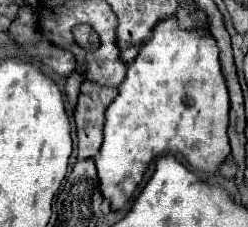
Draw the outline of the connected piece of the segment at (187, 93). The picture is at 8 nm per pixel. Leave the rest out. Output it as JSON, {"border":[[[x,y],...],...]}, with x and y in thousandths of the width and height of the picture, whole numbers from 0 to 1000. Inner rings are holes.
{"border":[[[702,84],[645,93],[621,145],[565,207],[556,251],[524,278],[508,348],[476,383],[476,427],[427,480],[419,630],[387,692],[387,753],[403,797],[411,868],[444,885],[444,921],[476,930],[532,868],[540,833],[581,780],[605,709],[645,692],[645,674],[726,674],[790,744],[839,771],[871,762],[895,709],[927,683],[919,621],[919,489],[927,427],[879,269],[879,207],[863,163],[831,163],[806,137],[742,137]]]}

